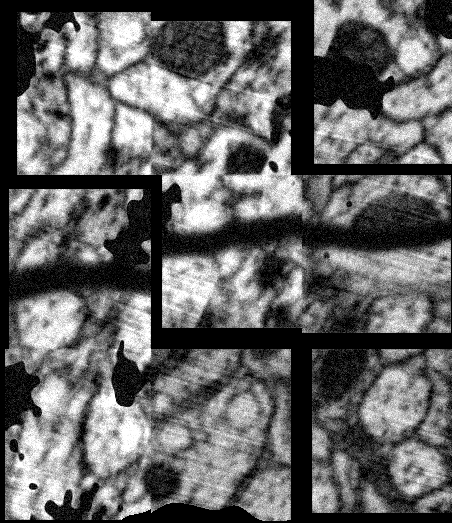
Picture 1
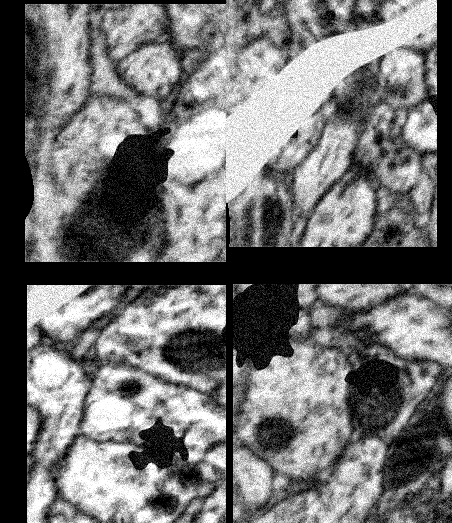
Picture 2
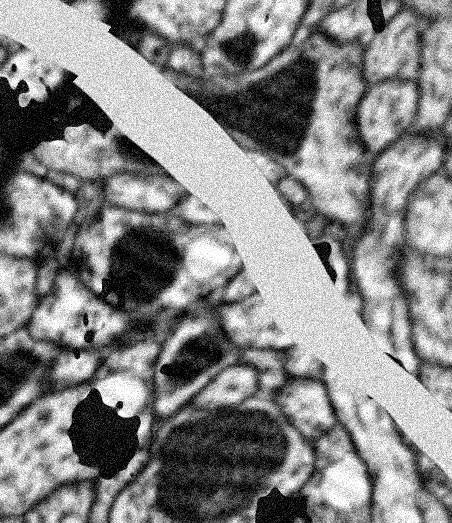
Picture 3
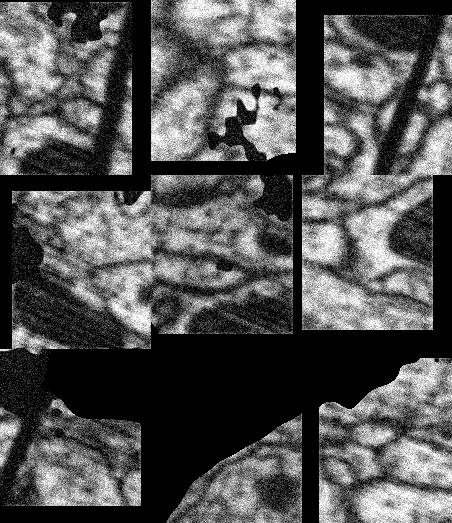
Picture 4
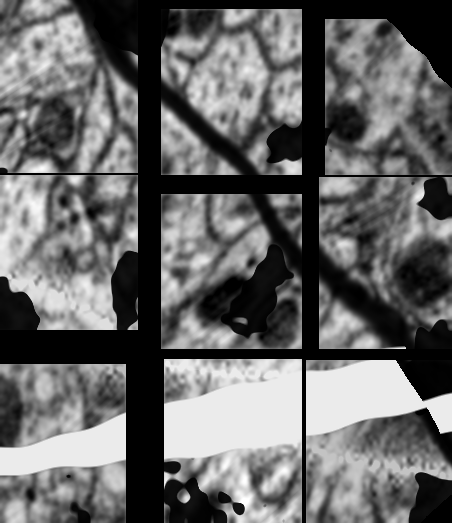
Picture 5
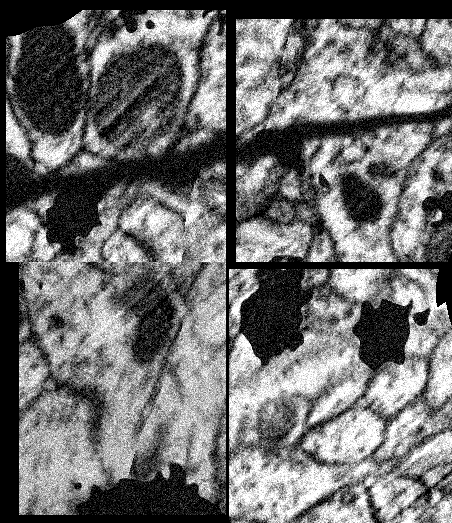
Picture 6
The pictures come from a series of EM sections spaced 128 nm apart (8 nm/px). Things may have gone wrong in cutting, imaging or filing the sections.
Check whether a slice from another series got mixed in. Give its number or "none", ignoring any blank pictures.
none

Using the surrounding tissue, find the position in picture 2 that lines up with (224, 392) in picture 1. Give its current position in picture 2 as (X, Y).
(331, 455)

